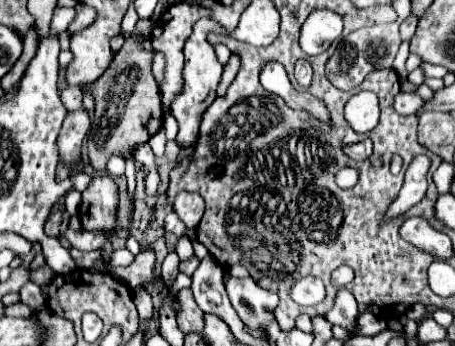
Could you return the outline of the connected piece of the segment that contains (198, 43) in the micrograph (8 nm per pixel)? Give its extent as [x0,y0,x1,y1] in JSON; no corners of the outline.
[171,37,223,149]

